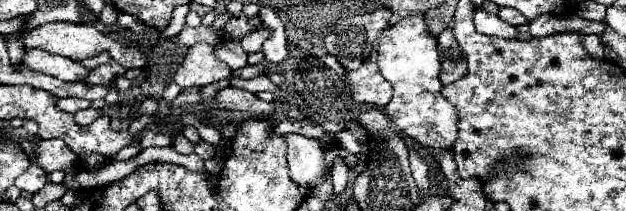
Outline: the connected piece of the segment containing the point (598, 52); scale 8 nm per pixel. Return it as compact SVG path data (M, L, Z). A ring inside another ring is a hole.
M583 36L582 44L592 58L599 60L605 59L604 47L597 36Z

